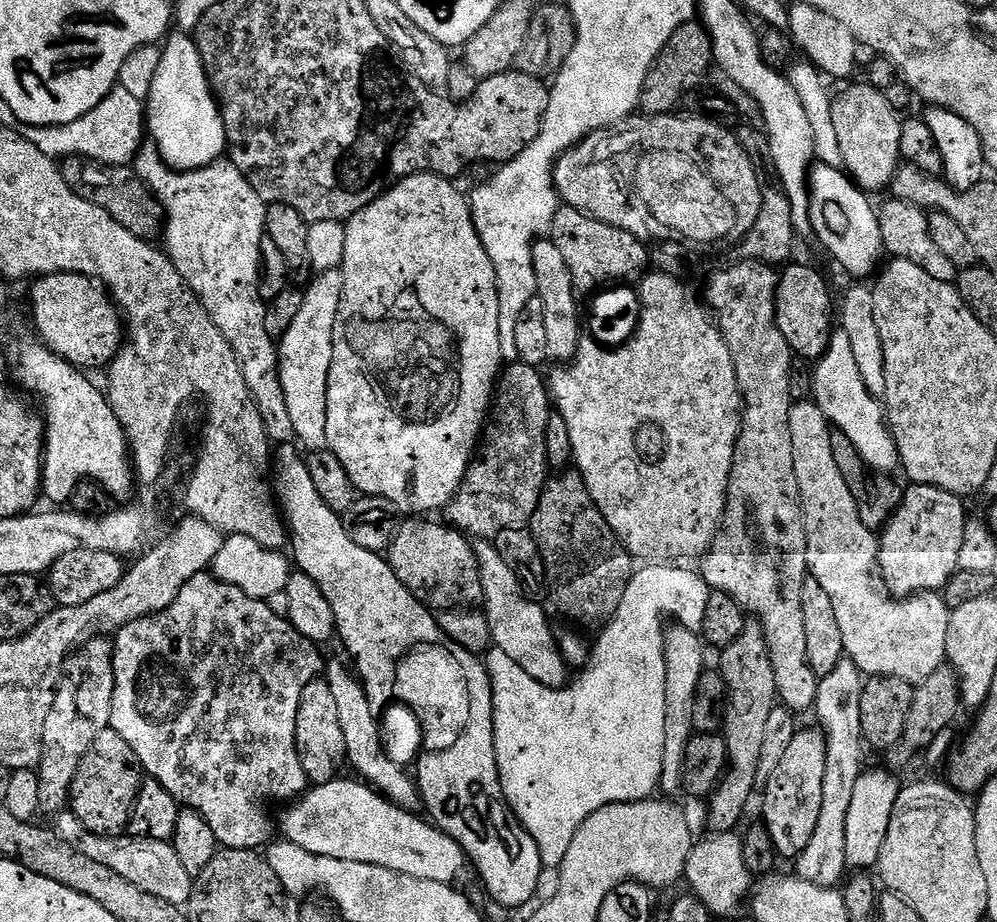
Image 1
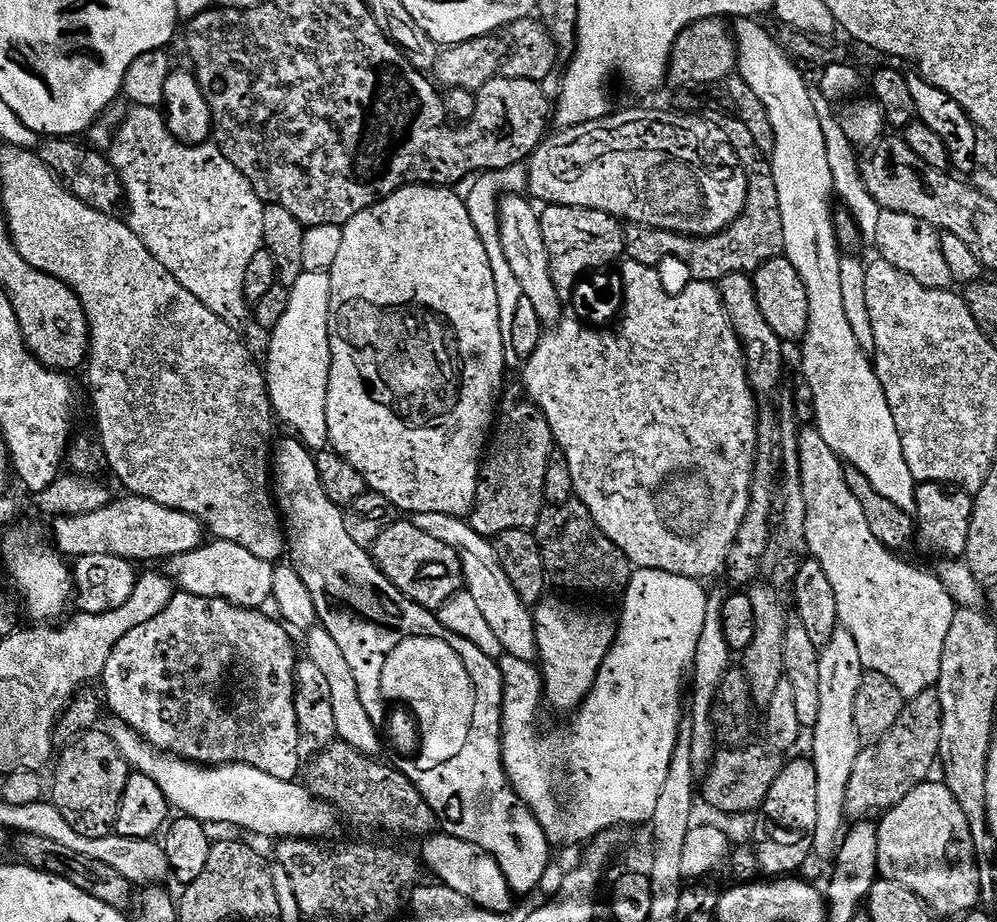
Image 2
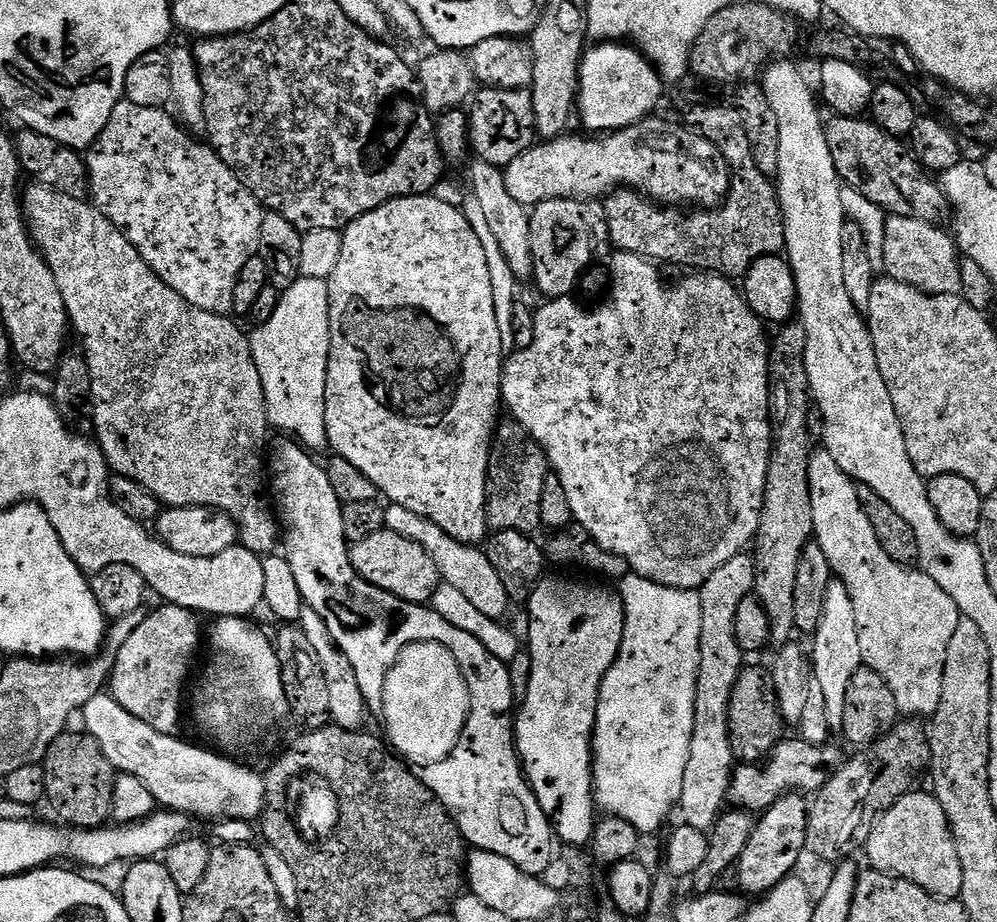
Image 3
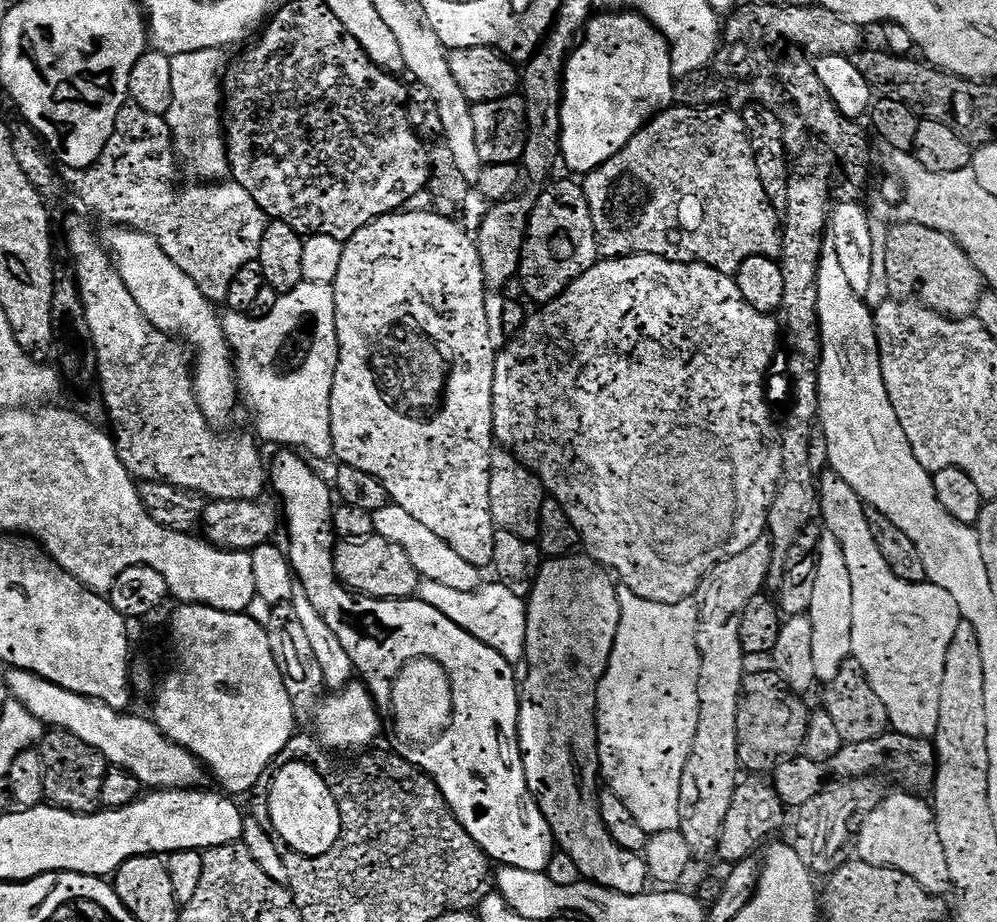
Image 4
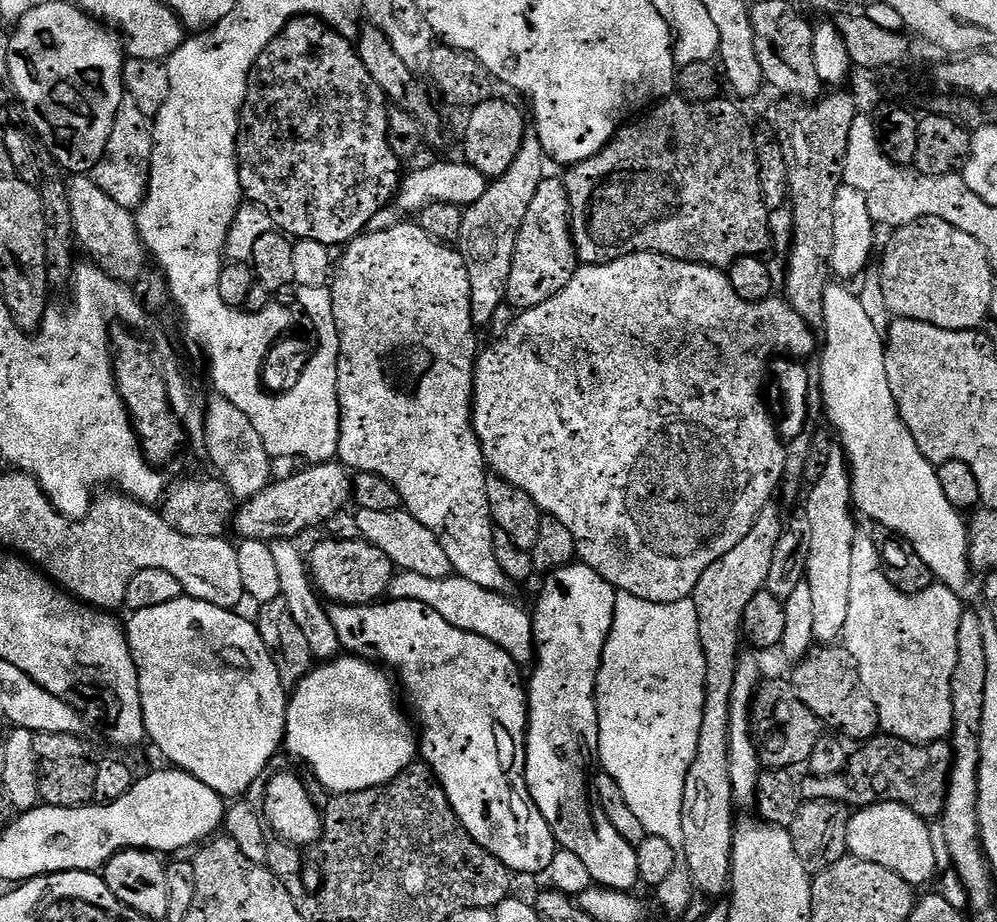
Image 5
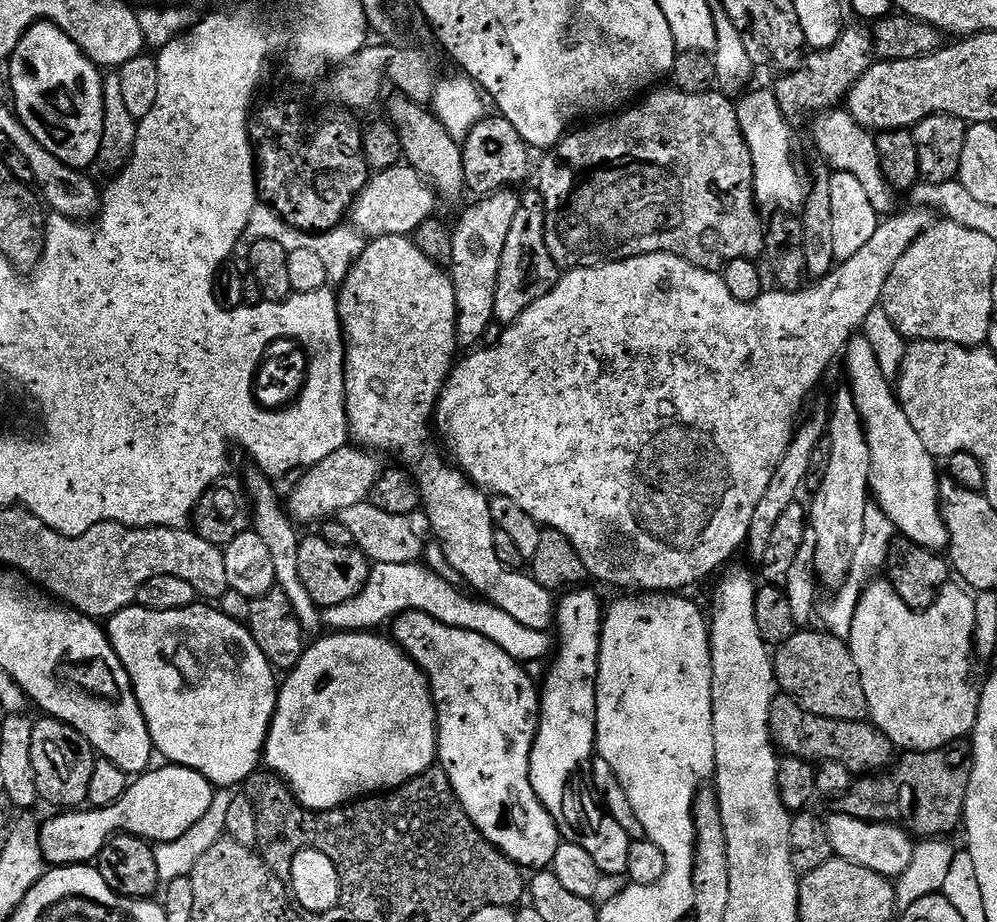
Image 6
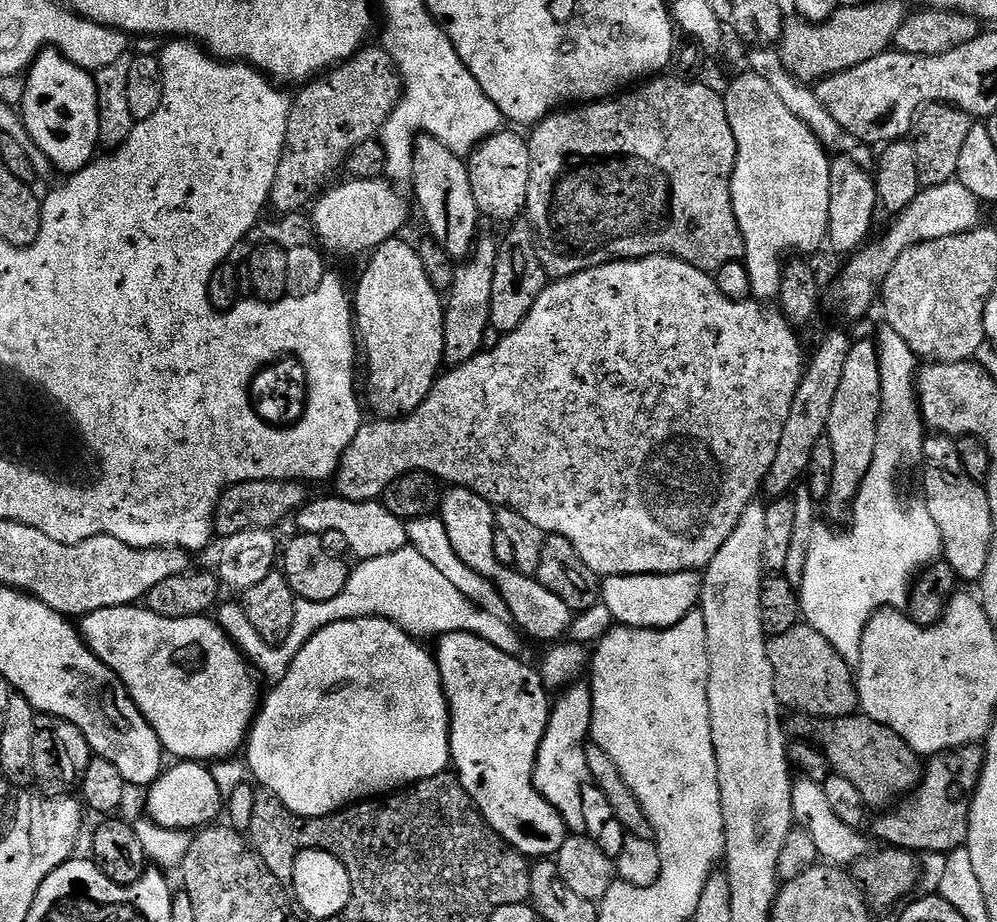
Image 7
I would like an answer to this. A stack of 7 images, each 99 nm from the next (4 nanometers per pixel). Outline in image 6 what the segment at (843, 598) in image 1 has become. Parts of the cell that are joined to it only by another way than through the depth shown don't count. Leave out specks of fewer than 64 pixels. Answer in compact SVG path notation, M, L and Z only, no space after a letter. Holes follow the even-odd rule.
M876 578L865 588L858 602L858 610L854 610L854 622L852 623L850 634L846 637L846 643L852 651L854 662L858 666L858 674L862 678L862 690L866 690L868 716L871 723L875 724L878 730L882 730L882 734L886 734L886 738L890 738L890 742L897 749L909 752L929 752L935 748L945 748L947 744L953 744L956 740L965 739L976 726L978 706L980 705L980 688L974 681L968 680L972 676L972 660L974 661L972 643L974 642L974 606L976 605L976 596L967 587L961 586L959 583L956 583L956 585L955 583L949 582L945 584L939 594L936 595L936 601L930 607L922 612L915 612L910 606L906 606L906 602L902 602L902 598L892 589L892 585L888 583L887 579Z

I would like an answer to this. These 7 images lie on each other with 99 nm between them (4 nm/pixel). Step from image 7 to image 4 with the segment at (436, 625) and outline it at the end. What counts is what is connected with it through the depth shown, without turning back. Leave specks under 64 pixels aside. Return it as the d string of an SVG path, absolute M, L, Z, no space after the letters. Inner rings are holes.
M421 579L418 599L434 606L434 610L442 610L454 626L462 626L478 642L490 646L490 650L498 650L506 662L513 666L525 659L526 628L528 606L525 597L514 594L514 590L506 590L499 582L481 583L473 592L454 590L450 586L442 586L438 582Z

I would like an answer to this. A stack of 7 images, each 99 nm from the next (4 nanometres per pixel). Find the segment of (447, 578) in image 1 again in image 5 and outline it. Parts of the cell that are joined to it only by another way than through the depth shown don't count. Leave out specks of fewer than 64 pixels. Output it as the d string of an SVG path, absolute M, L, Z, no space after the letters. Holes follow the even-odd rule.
M363 538L324 541L310 552L310 575L317 593L332 604L371 604L389 595L394 565L378 546Z

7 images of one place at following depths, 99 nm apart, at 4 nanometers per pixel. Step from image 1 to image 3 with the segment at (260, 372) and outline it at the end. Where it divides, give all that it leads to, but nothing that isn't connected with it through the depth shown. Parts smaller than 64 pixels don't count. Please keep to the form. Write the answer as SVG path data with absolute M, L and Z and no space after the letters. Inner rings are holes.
M120 99L110 122L106 122L106 130L98 134L86 152L90 200L119 232L126 234L166 286L182 294L186 302L210 310L210 314L232 316L234 282L238 282L242 266L260 251L258 234L262 234L265 209L211 146L187 135L191 136L171 111L134 106L134 102Z

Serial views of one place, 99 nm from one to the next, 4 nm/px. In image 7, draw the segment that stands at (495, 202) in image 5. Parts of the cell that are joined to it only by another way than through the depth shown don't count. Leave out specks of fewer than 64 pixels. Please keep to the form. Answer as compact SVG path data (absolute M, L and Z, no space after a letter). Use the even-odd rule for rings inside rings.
M481 235L471 256L457 267L454 282L447 290L444 305L444 364L455 366L470 362L482 351L482 334L491 325L490 294L494 290L497 237Z

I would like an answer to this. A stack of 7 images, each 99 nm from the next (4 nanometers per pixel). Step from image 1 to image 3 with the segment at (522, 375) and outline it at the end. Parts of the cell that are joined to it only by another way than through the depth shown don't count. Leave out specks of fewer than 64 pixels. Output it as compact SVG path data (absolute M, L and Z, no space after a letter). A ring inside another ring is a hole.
M505 419L494 433L492 451L488 454L486 514L489 529L498 532L518 530L535 533L535 528L541 527L542 490L546 486L548 475L550 465L543 450L532 441L526 429L516 423L515 419Z

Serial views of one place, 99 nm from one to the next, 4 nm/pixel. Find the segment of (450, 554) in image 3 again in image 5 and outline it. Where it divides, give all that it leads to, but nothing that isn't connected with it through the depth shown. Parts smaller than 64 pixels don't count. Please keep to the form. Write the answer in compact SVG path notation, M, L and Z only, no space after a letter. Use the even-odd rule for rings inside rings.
M359 510L356 517L361 537L378 546L378 550L382 550L382 554L386 554L400 572L422 574L422 578L435 580L453 575L450 558L446 558L446 550L442 550L436 535L426 530L426 526L422 526L422 522L415 520L409 512L401 510L382 514L378 510Z

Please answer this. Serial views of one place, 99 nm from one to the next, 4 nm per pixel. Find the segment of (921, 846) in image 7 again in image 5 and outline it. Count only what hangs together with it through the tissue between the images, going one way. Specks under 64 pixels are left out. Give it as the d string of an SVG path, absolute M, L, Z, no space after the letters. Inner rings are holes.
M877 734L857 748L860 749L849 755L843 772L829 776L805 775L805 780L798 784L801 801L836 800L852 810L868 808L871 804L901 804L929 822L943 813L953 762L948 740L915 744L897 736Z

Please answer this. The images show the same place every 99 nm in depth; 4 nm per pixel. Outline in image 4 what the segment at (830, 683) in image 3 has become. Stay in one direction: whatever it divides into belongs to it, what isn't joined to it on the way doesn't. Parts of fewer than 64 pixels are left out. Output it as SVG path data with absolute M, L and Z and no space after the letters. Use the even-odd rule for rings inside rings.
M824 534L816 548L816 573L814 574L814 594L806 615L814 626L814 674L821 685L826 686L842 670L842 666L852 655L852 615L854 614L854 594L850 590L850 570L842 555L838 538Z

